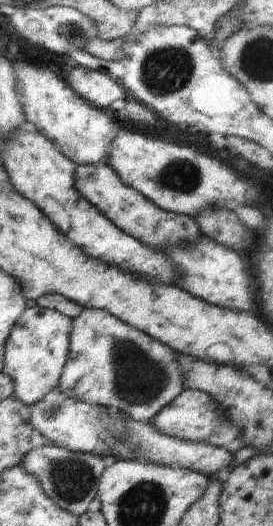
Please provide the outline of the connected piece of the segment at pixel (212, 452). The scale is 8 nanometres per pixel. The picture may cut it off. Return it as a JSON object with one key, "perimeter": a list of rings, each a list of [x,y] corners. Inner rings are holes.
{"perimeter":[[[58,387],[52,389],[40,402],[28,406],[25,418],[48,438],[53,445],[73,453],[96,453],[112,460],[138,459],[174,468],[190,469],[202,474],[212,474],[229,467],[233,453],[208,443],[186,442],[158,432],[153,425],[135,421],[118,410],[86,403],[66,396]]]}

